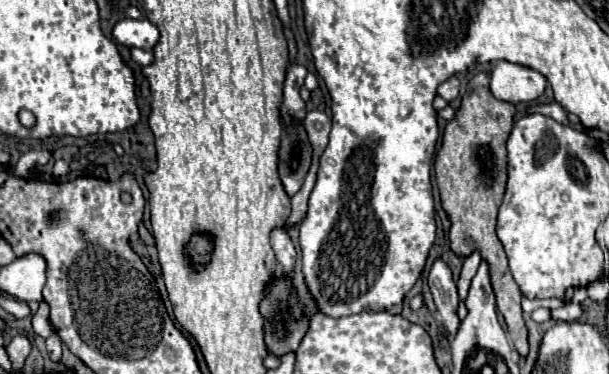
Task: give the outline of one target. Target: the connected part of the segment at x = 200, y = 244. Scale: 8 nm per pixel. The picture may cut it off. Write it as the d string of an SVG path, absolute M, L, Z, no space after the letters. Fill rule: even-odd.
M194 232L188 244L184 246L184 256L188 258L190 268L196 272L208 268L212 260L212 252L214 252L214 238L212 234L206 232Z

